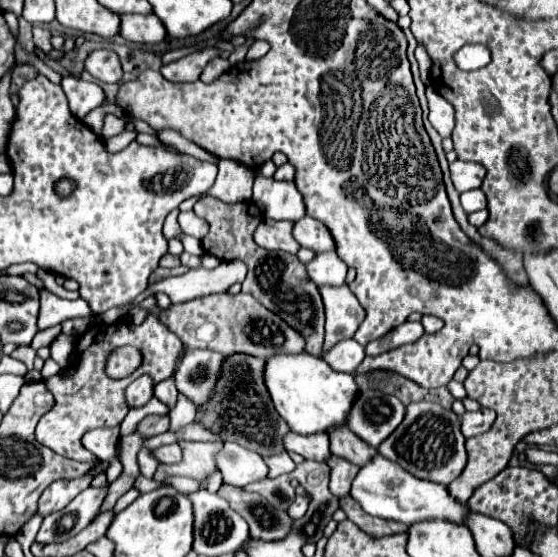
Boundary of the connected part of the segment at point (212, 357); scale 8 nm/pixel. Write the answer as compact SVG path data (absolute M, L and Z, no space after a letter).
M187 349L175 369L175 387L191 403L205 407L215 395L225 355L209 349Z

